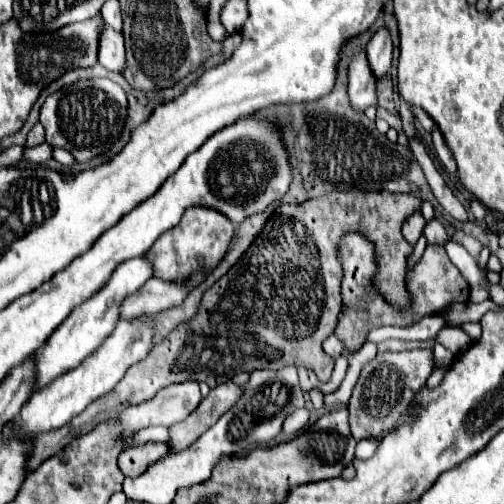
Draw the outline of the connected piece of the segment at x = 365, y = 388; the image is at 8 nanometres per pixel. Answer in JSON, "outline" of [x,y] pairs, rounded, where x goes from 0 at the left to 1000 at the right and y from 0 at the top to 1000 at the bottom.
{"outline":[[[817,692],[798,700],[750,700],[738,716],[718,728],[718,740],[706,756],[698,788],[690,796],[694,851],[706,875],[718,871],[758,871],[762,859],[774,859],[790,827],[813,808],[825,780],[841,768],[849,744],[861,732],[857,692]]]}

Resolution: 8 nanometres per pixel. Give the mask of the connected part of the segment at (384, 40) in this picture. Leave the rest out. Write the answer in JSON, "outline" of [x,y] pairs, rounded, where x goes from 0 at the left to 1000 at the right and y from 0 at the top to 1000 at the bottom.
{"outline":[[[762,54],[734,77],[734,85],[726,93],[726,109],[730,109],[734,141],[746,157],[746,165],[754,165],[762,153],[770,153],[774,125],[778,125],[778,81]]]}

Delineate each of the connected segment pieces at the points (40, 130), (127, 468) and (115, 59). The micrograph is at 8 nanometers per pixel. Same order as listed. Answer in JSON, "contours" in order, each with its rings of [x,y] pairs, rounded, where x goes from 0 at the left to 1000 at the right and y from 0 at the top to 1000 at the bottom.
{"contours":[[[[75,244],[63,252],[63,260],[56,264],[56,280],[52,280],[52,292],[71,292],[87,284],[87,252]]],[[[286,879],[246,891],[234,911],[246,911],[246,942],[270,946],[282,942],[302,919],[329,907],[333,899],[337,899],[333,879]]],[[[202,50],[194,69],[194,125],[218,141],[246,137],[246,77],[238,62],[226,62],[218,50]]]]}

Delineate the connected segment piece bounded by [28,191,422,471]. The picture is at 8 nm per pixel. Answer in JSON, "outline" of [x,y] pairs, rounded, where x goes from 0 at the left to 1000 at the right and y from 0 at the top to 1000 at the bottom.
{"outline":[[[659,379],[631,395],[615,395],[599,403],[599,423],[575,427],[575,423],[548,423],[532,446],[524,450],[520,466],[504,478],[504,486],[488,498],[488,506],[437,554],[429,558],[401,589],[393,621],[369,637],[357,641],[333,669],[325,669],[313,688],[302,692],[302,704],[286,720],[262,724],[246,752],[206,788],[179,800],[159,823],[151,823],[139,839],[131,839],[119,851],[103,851],[95,859],[75,859],[63,891],[63,903],[56,911],[56,931],[75,931],[91,911],[123,895],[143,871],[155,863],[167,863],[183,855],[202,835],[226,831],[238,823],[238,812],[250,812],[258,804],[282,800],[302,792],[310,776],[365,756],[389,756],[409,760],[417,772],[456,756],[476,736],[504,736],[504,732],[560,732],[567,724],[603,728],[627,740],[627,748],[639,760],[651,760],[663,712],[651,708],[639,696],[639,677],[663,661],[663,649],[671,641],[679,593],[675,593],[675,522],[667,514],[667,482],[675,470],[690,458],[714,458],[722,462],[742,486],[750,506],[750,546],[746,546],[746,569],[754,581],[794,605],[806,609],[810,581],[802,565],[806,550],[806,522],[817,506],[817,486],[802,478],[798,470],[798,442],[821,423],[833,419],[837,395],[810,383],[770,383],[770,379]]]}

